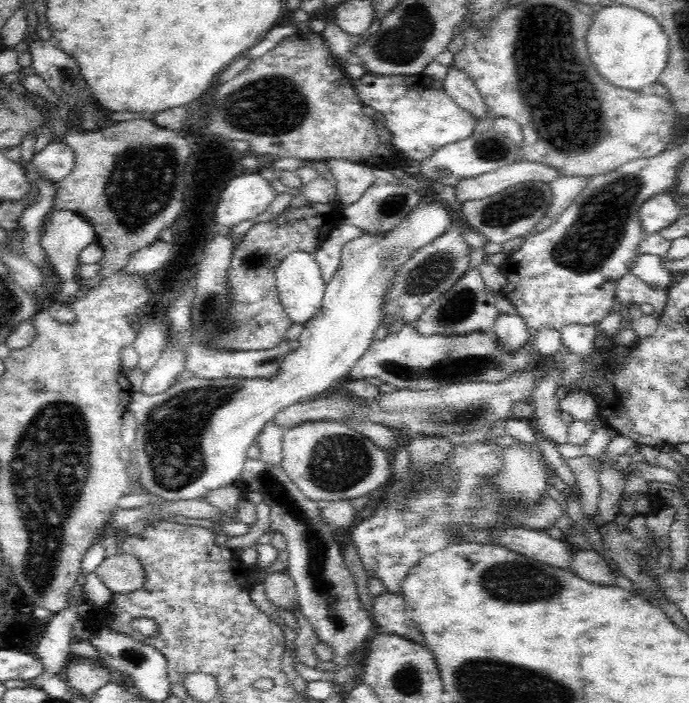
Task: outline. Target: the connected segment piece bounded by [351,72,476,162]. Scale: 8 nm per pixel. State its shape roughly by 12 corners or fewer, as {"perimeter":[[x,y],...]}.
{"perimeter":[[366,72],[351,83],[393,147],[425,160],[472,136],[443,80]]}

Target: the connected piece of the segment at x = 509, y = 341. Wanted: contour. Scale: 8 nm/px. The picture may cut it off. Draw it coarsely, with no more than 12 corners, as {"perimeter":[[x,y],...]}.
{"perimeter":[[517,312],[499,314],[492,328],[501,350],[518,352],[530,328]]}

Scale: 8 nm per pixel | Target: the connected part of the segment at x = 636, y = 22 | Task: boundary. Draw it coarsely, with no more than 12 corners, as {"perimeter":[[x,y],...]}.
{"perimeter":[[623,4],[593,14],[595,69],[649,90],[669,57],[655,18]]}

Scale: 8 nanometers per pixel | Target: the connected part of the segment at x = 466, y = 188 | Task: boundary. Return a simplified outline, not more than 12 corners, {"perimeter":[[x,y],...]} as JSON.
{"perimeter":[[519,160],[454,189],[458,202],[484,200],[522,182],[552,183],[560,171]]}

